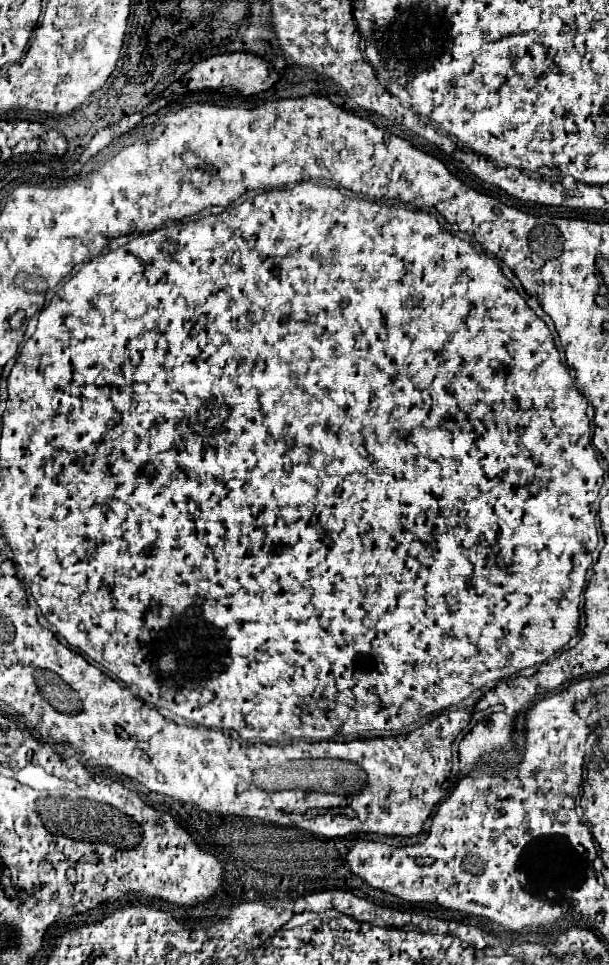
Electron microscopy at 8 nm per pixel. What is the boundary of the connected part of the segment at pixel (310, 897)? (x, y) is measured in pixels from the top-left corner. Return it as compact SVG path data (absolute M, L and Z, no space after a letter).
M325 890L325 892L313 892L313 894L307 894L307 896L291 900L291 908L289 908L293 912L291 916L302 911L319 912L330 909L331 904L333 905L330 895L333 895L333 892L330 894L330 890Z

